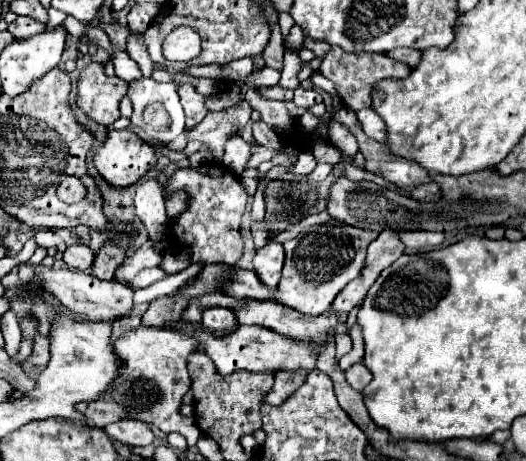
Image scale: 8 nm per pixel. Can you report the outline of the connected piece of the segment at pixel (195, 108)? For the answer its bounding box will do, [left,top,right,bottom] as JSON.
[179,84,217,130]

